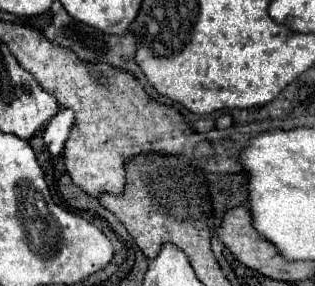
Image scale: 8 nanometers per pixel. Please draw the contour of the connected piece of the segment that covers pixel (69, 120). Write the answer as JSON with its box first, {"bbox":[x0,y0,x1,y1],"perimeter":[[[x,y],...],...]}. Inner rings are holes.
{"bbox":[43,109,75,155],"perimeter":[[[61,109],[47,125],[45,133],[43,133],[43,141],[49,149],[51,155],[59,155],[63,151],[63,145],[69,137],[69,131],[73,127],[75,121],[74,113],[71,109]]]}

